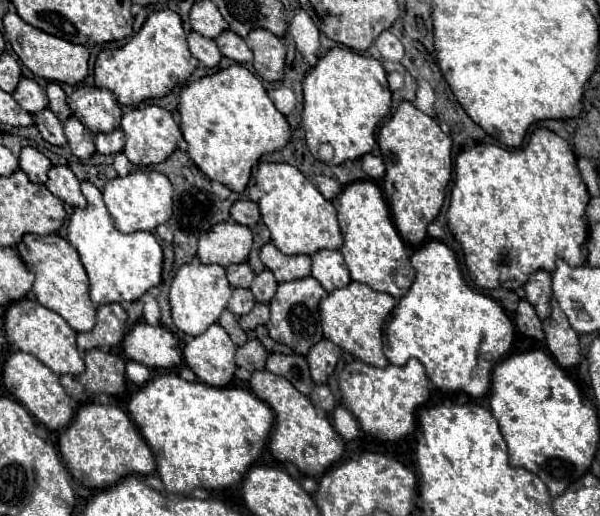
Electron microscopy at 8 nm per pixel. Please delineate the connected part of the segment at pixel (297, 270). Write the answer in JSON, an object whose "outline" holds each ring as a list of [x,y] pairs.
{"outline":[[[272,242],[262,246],[260,260],[266,264],[268,270],[274,272],[278,282],[300,280],[300,278],[310,276],[310,256],[304,256],[304,254],[286,256]]]}

